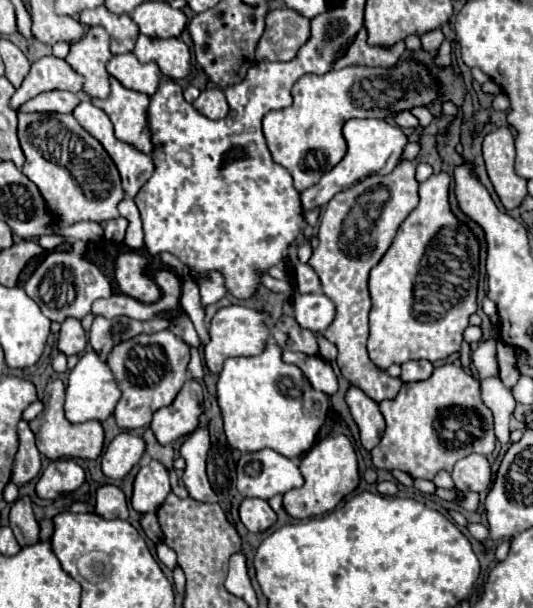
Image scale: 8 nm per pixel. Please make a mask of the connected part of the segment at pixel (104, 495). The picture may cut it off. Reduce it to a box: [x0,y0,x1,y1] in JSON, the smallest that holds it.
[94,484,128,520]

